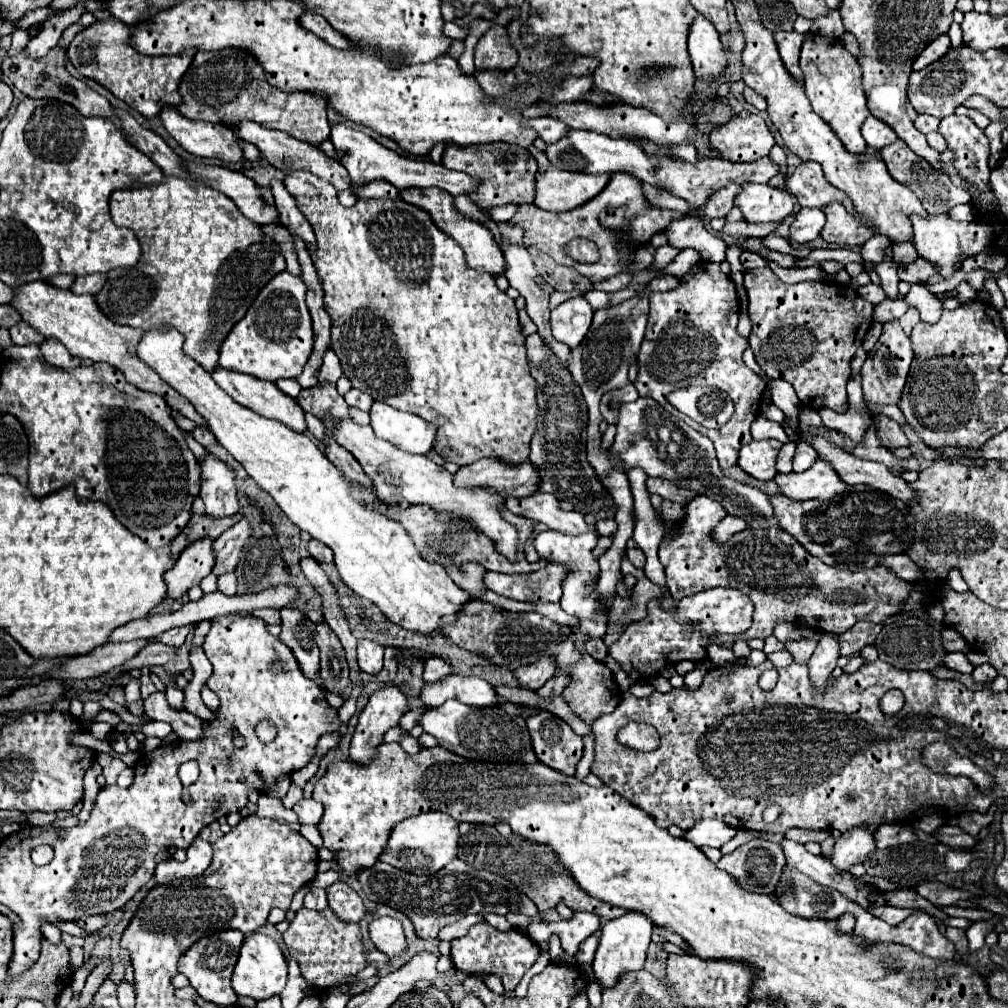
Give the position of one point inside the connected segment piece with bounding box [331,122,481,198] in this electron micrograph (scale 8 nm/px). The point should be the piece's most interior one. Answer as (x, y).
(365, 160)

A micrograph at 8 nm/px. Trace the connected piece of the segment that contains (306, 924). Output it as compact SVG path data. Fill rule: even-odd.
M301 908L295 920L289 924L287 932L283 934L283 940L287 944L289 954L299 962L301 974L311 988L327 990L343 984L353 986L363 982L359 978L359 972L369 964L367 962L369 952L361 942L361 930L357 924L345 924L337 920L331 908L325 908L321 912Z

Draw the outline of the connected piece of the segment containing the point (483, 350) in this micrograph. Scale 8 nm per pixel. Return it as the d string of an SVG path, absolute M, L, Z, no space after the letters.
M289 170L283 178L285 188L291 196L297 200L297 208L305 214L309 224L315 232L315 244L309 248L313 266L319 274L319 280L323 284L325 292L325 310L331 316L331 350L339 356L343 374L353 382L353 388L359 388L367 392L373 400L385 402L397 410L417 414L431 424L437 426L437 440L433 444L433 450L441 454L447 462L455 462L459 466L473 464L473 460L479 460L481 456L501 456L503 460L525 460L529 458L529 444L533 434L537 432L537 392L539 384L531 376L529 360L525 354L525 336L521 334L521 326L517 320L517 308L515 302L497 288L495 278L489 272L477 272L467 266L465 252L457 242L437 228L437 224L431 220L431 214L425 212L419 206L407 204L403 200L389 200L389 198L359 198L351 208L345 208L337 200L337 190L333 184L327 184L327 180L321 180L319 176L303 170Z

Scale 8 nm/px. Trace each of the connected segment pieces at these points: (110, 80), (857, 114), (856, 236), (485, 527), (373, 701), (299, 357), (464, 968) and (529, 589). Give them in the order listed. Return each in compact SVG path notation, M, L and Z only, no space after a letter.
M117 18L97 20L91 26L83 28L73 42L69 44L71 64L87 78L93 78L107 90L111 90L119 100L127 102L131 108L139 110L145 118L153 118L161 112L163 106L179 106L179 82L187 68L193 62L195 48L189 48L173 56L145 56L137 52L131 44L131 28Z
M809 34L801 48L801 70L803 70L805 92L811 100L813 110L821 112L821 118L827 120L829 126L833 126L845 148L849 148L851 152L865 152L867 144L859 128L869 116L869 108L861 84L861 68L857 68L857 60L847 52L841 40Z
M829 204L823 208L823 212L827 216L827 224L821 236L827 242L835 242L847 248L857 248L863 246L873 236L873 230L865 228L863 224L857 224L857 220L853 220L853 216L845 212L843 204Z
M333 384L307 388L297 396L297 402L305 412L311 412L315 416L321 416L325 412L333 416L333 422L337 426L335 440L345 450L349 450L357 458L357 462L363 466L363 472L371 478L379 500L387 504L401 504L403 500L407 500L411 506L429 506L437 514L445 512L451 518L467 520L475 530L485 534L495 544L499 554L503 554L507 560L513 560L513 562L519 560L517 558L519 530L501 516L501 510L505 510L505 498L499 492L491 492L489 488L457 488L453 484L453 474L447 472L443 466L435 464L429 456L403 452L391 442L377 438L371 426L359 426L351 422L347 418L347 404L343 396L339 396Z
M383 686L375 690L359 716L349 758L357 760L359 764L367 764L373 758L373 750L383 742L383 734L397 726L407 710L409 700L397 686Z
M279 272L257 296L239 324L231 328L219 348L219 366L237 370L261 380L297 378L313 348L311 316L305 306L305 284L299 276Z
M487 922L475 924L463 938L457 938L451 942L451 960L457 970L465 974L497 974L503 980L503 986L507 992L513 992L523 974L533 966L533 962L539 956L539 946L529 940L525 934L517 930L499 932L491 928Z
M547 564L531 574L497 574L487 570L483 582L495 594L525 602L559 602L561 582L569 570L563 564Z

